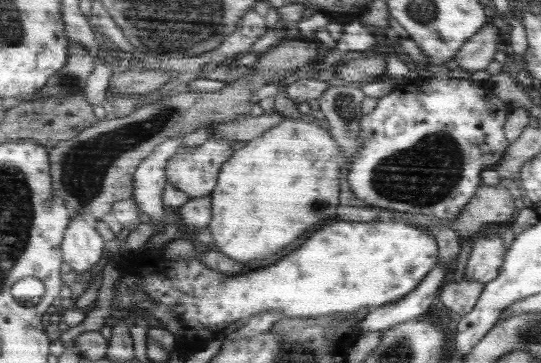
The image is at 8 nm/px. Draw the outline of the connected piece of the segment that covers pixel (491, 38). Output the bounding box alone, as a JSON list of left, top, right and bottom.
[454,22,502,73]

